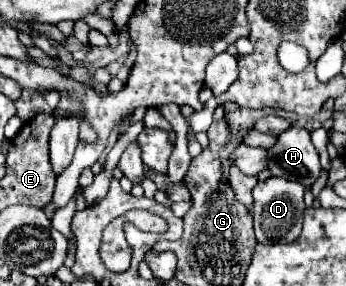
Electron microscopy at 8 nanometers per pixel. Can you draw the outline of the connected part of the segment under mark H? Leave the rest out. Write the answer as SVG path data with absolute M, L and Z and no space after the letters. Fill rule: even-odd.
M301 127L283 131L269 149L269 171L309 189L321 175L319 153L311 143L311 133Z

